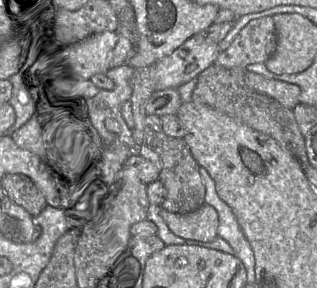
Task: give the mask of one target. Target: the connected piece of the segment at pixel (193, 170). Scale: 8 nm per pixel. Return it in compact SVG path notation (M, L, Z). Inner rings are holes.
M147 115L144 121L144 143L154 150L161 160L158 180L166 189L166 196L161 203L162 208L169 212L183 214L201 207L205 203L205 187L198 171L199 164L183 138L166 135L162 129L161 118L157 115Z

